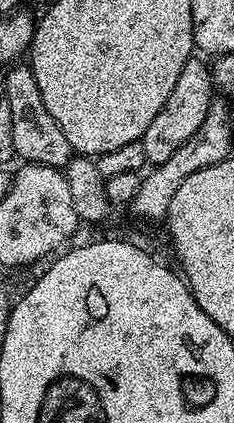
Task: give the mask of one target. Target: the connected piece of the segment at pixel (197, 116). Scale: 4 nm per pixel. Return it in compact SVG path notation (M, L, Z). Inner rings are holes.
M194 57L187 61L183 73L179 73L179 81L175 81L175 89L171 89L171 97L167 97L167 105L159 109L155 121L147 125L147 133L140 139L145 150L146 160L156 165L167 161L171 153L182 147L187 140L203 125L209 108L215 102L215 84L210 64L204 58ZM204 61L206 63L204 63Z

